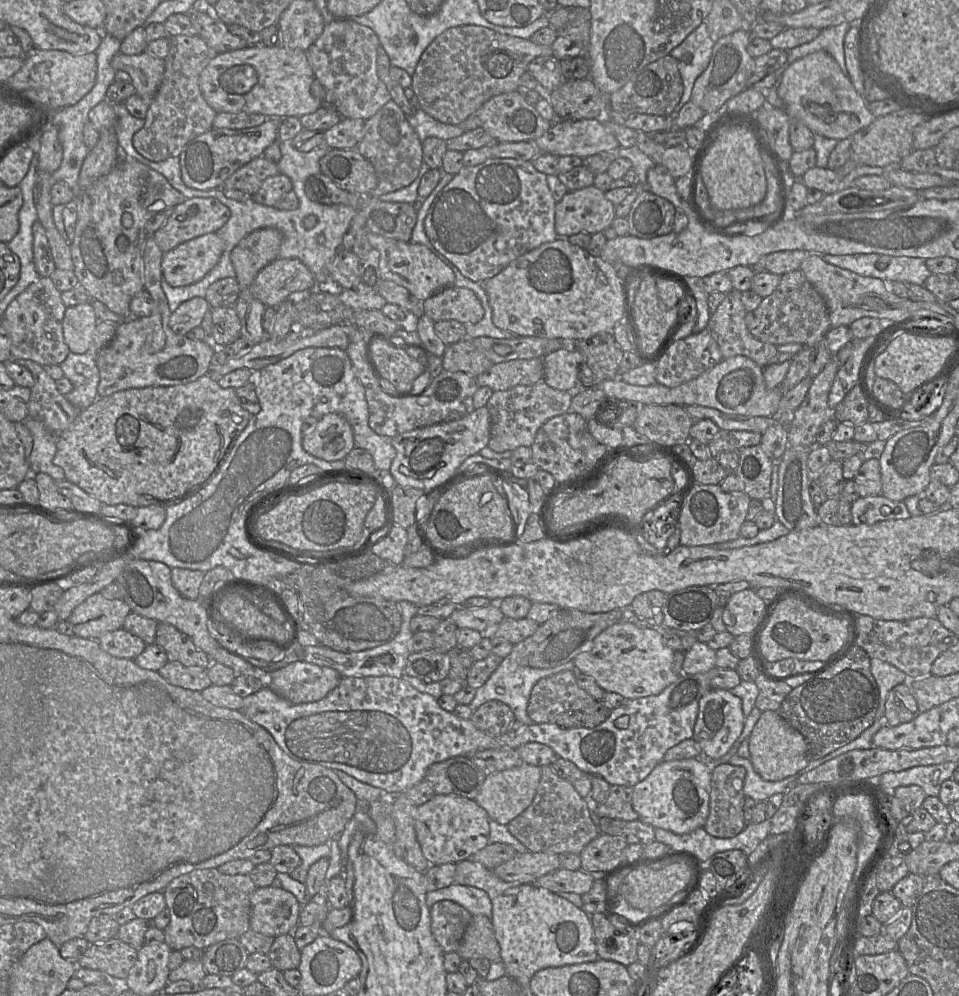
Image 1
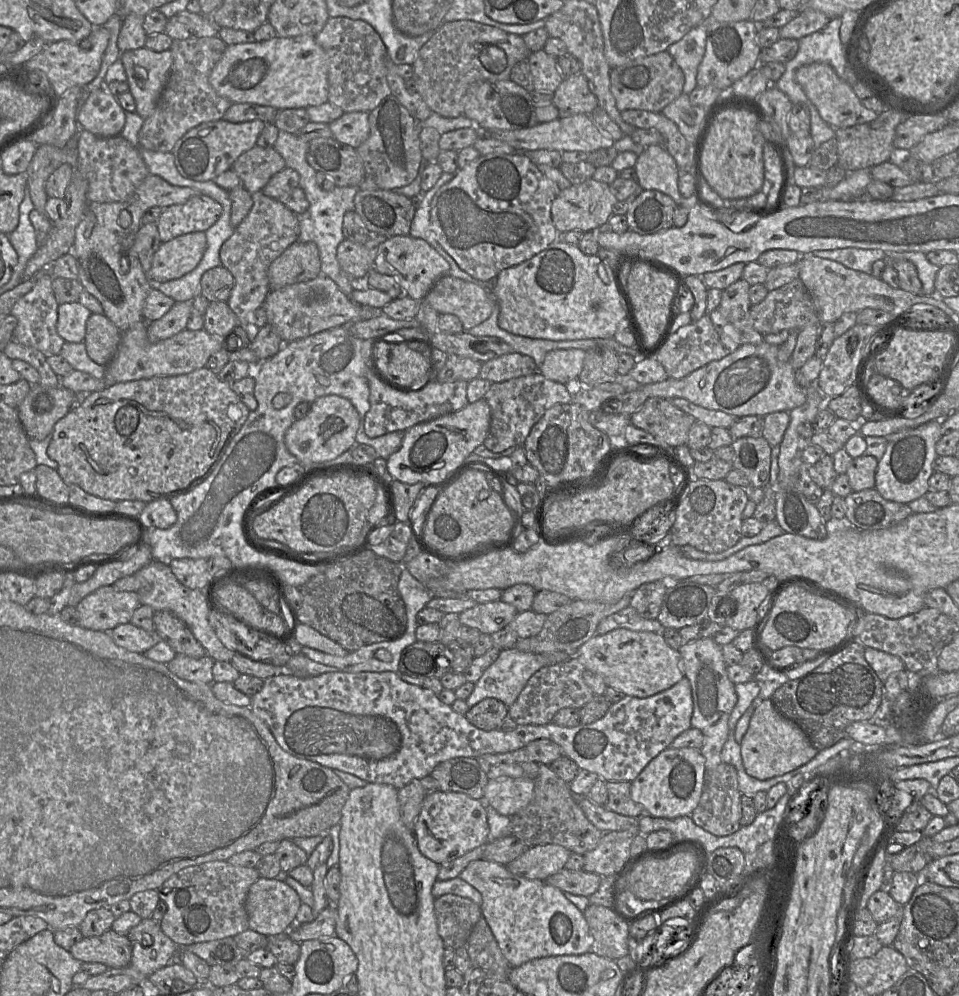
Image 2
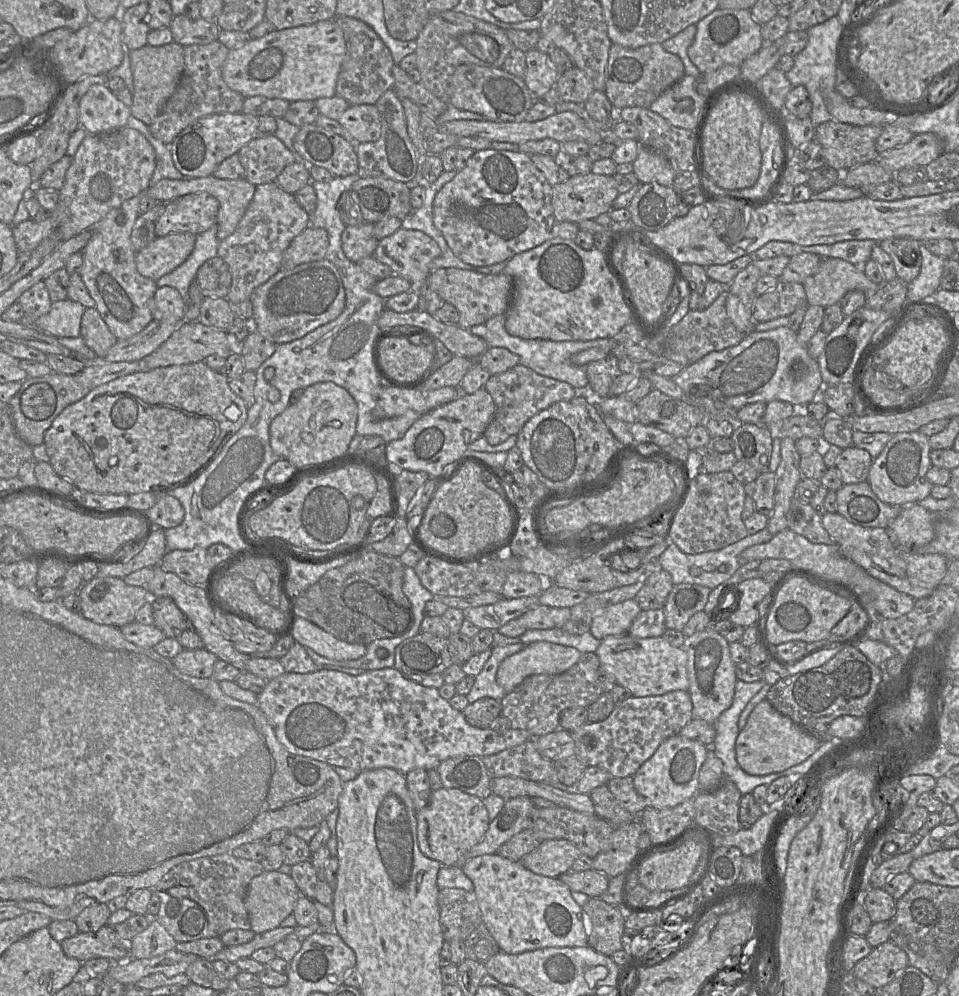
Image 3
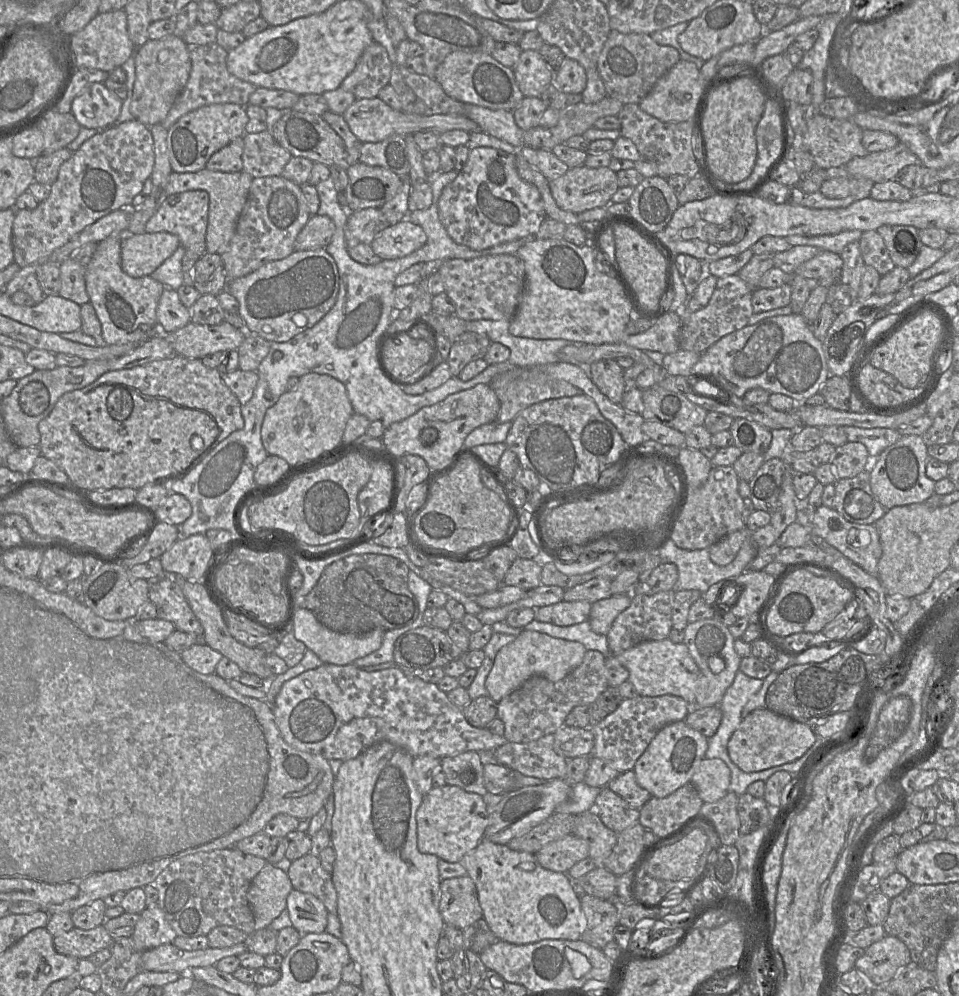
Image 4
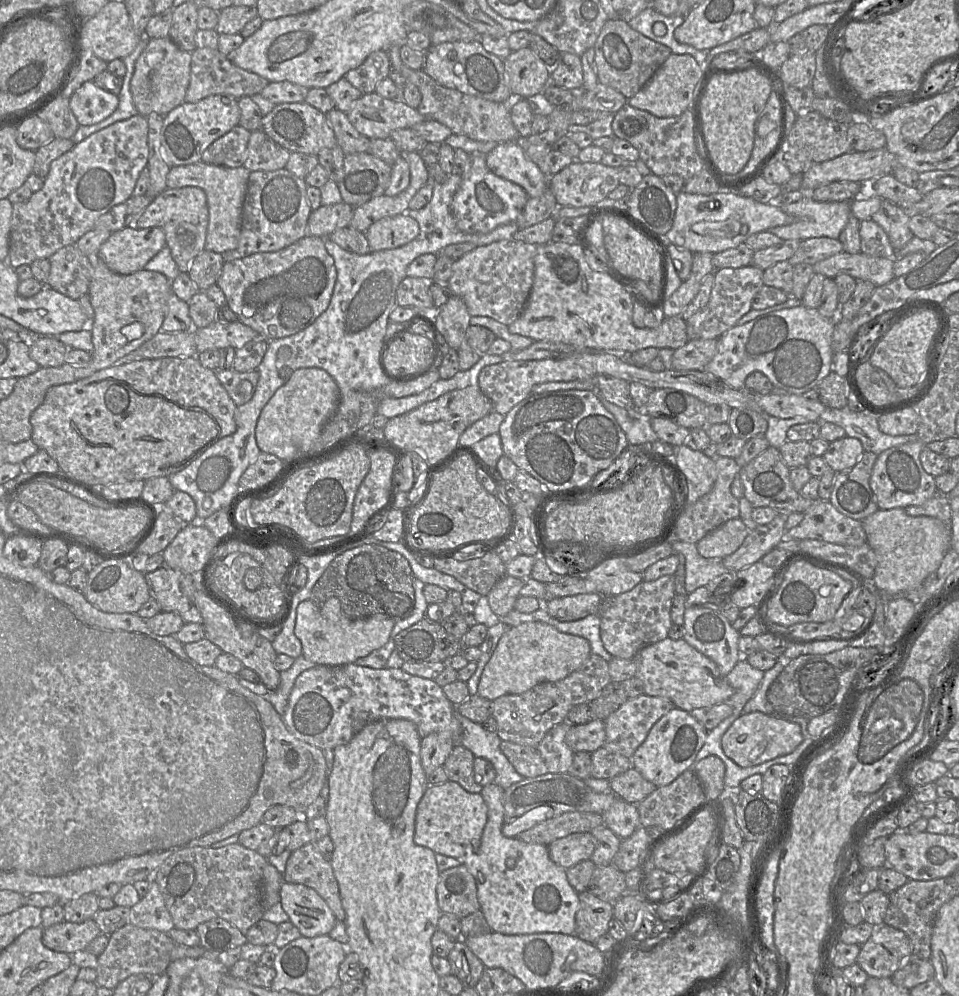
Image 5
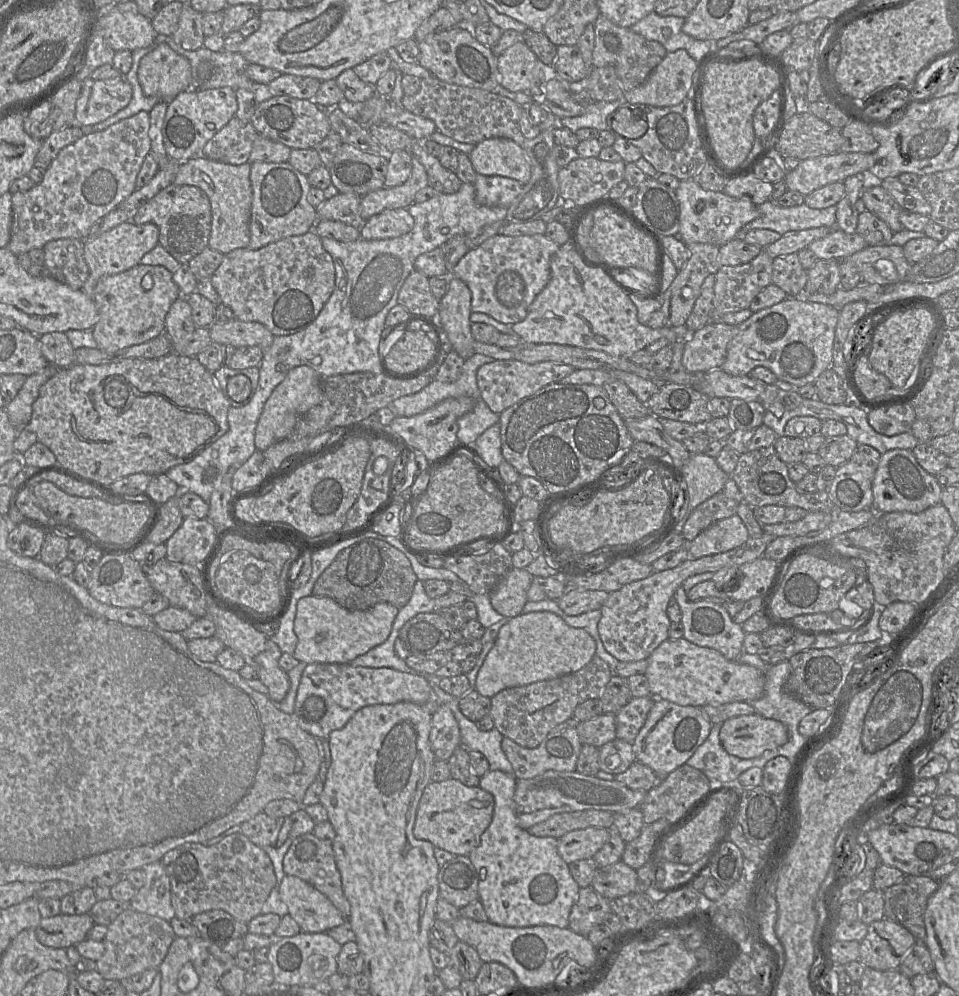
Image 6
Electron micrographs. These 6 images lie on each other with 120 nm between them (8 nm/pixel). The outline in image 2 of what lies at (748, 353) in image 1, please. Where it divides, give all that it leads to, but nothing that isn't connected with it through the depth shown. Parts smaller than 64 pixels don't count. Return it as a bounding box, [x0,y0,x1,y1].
[719,279,765,345]

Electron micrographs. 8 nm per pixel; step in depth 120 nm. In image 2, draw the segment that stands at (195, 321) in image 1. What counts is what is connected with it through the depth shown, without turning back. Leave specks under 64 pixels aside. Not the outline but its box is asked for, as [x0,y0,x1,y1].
[148,301,192,343]

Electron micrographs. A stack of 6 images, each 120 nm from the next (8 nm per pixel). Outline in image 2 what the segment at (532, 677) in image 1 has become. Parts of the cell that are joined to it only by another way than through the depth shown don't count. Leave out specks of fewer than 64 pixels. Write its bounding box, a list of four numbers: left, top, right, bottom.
[465,649,553,708]

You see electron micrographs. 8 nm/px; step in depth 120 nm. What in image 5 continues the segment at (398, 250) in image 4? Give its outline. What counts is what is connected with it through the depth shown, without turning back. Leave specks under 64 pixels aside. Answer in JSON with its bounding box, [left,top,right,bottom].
[364,213,419,252]

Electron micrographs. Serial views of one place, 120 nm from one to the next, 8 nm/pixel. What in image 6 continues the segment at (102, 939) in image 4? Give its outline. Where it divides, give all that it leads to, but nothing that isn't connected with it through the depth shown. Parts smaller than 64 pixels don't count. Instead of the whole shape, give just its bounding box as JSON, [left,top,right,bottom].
[35,913,95,949]

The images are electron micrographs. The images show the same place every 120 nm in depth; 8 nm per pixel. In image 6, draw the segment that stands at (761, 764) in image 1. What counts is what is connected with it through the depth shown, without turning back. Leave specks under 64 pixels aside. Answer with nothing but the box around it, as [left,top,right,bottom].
[719,713,788,759]

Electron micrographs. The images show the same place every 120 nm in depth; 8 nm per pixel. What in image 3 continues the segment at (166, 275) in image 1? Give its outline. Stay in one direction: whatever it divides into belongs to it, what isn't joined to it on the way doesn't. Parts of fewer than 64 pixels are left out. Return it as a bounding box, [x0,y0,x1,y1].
[136,232,196,281]

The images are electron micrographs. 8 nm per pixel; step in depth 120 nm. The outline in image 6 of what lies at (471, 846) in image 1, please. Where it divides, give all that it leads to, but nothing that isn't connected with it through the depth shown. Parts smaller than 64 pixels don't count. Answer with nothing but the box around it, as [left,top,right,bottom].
[413,778,493,855]

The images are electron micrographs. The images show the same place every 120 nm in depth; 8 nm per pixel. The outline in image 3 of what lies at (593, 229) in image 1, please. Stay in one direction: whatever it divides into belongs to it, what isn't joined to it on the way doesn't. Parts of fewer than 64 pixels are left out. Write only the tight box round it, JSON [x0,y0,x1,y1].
[551,174,619,223]

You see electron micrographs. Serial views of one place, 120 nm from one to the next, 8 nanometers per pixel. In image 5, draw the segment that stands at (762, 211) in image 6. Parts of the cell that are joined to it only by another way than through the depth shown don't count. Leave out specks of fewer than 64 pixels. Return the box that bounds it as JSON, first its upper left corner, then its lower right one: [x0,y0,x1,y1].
[767,194,851,240]

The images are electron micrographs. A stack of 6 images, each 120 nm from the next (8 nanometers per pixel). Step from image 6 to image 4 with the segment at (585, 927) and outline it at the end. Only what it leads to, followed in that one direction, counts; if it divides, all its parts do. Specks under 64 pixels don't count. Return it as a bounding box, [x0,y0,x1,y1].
[580,894,619,950]

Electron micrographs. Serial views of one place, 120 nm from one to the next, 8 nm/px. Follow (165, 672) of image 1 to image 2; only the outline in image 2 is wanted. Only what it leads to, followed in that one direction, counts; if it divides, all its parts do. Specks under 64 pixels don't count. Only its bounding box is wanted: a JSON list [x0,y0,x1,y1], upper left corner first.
[167,654,215,684]

